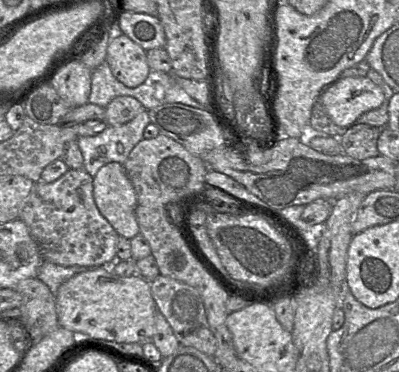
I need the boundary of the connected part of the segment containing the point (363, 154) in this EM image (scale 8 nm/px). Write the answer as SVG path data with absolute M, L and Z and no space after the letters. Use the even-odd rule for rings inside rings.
M355 124L340 138L344 153L354 159L364 160L379 154L377 140L382 128L368 124Z

